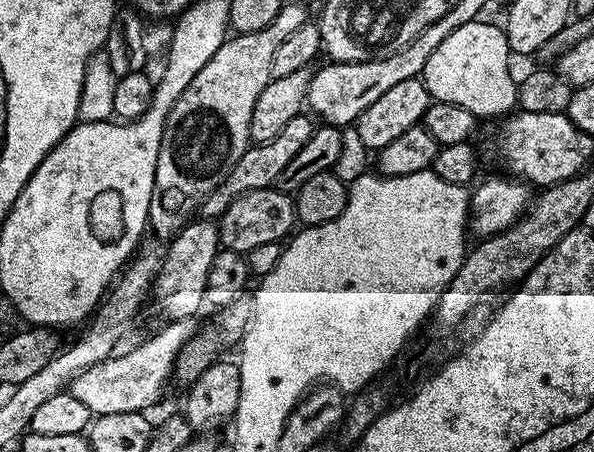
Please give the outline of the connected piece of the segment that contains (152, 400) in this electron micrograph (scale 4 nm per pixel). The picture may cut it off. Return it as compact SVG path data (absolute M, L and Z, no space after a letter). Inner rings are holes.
M195 318L174 319L165 322L164 328L157 335L140 343L137 347L129 349L125 355L113 354L111 359L103 359L98 365L90 365L86 373L78 373L74 377L70 393L90 409L93 416L106 413L134 413L135 411L147 412L160 399L168 379L173 378L176 358L186 345L191 335L198 330Z

